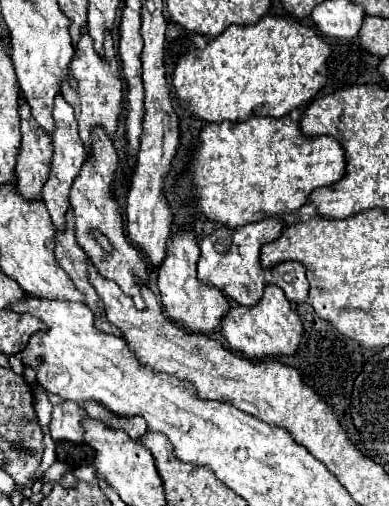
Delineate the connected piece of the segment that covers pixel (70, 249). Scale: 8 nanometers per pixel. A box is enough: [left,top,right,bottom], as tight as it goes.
[54,212,122,336]

